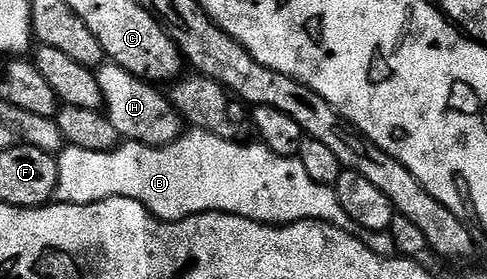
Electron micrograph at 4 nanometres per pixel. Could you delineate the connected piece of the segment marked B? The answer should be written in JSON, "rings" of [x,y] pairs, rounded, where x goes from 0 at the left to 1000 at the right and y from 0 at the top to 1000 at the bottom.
{"rings":[[[394,462],[372,480],[357,509],[341,516],[339,527],[302,527],[298,513],[269,505],[248,509],[232,541],[187,541],[133,523],[115,556],[115,588],[119,591],[119,663],[111,713],[117,728],[185,735],[201,720],[251,706],[267,720],[283,720],[310,771],[339,792],[386,785],[394,771],[429,763],[493,771],[501,785],[522,789],[524,799],[552,806],[589,806],[612,799],[618,785],[643,785],[655,799],[686,806],[713,842],[735,846],[760,896],[776,907],[776,921],[803,928],[815,910],[803,824],[739,821],[737,806],[702,749],[690,703],[688,667],[671,670],[645,649],[645,634],[628,620],[628,602],[614,563],[604,570],[579,563],[532,505],[474,513],[446,484]]]}

